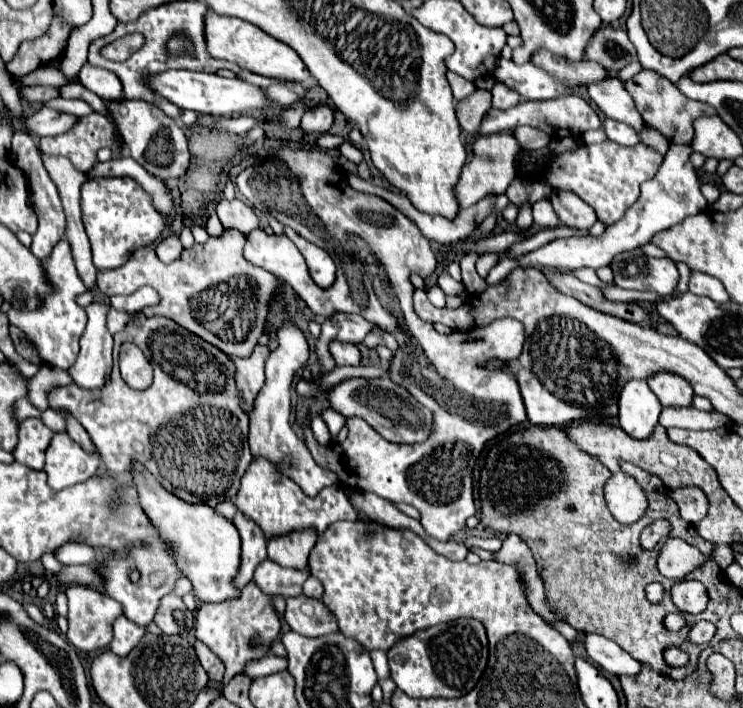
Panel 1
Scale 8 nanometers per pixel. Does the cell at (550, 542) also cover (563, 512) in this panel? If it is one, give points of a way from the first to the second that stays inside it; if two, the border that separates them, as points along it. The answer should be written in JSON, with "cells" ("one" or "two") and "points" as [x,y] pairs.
{"cells":"one","points":[[557,527]]}

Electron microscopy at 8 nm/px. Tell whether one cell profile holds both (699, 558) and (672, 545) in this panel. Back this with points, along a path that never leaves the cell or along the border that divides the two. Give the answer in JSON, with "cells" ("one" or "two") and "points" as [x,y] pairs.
{"cells":"one","points":[[684,555]]}

